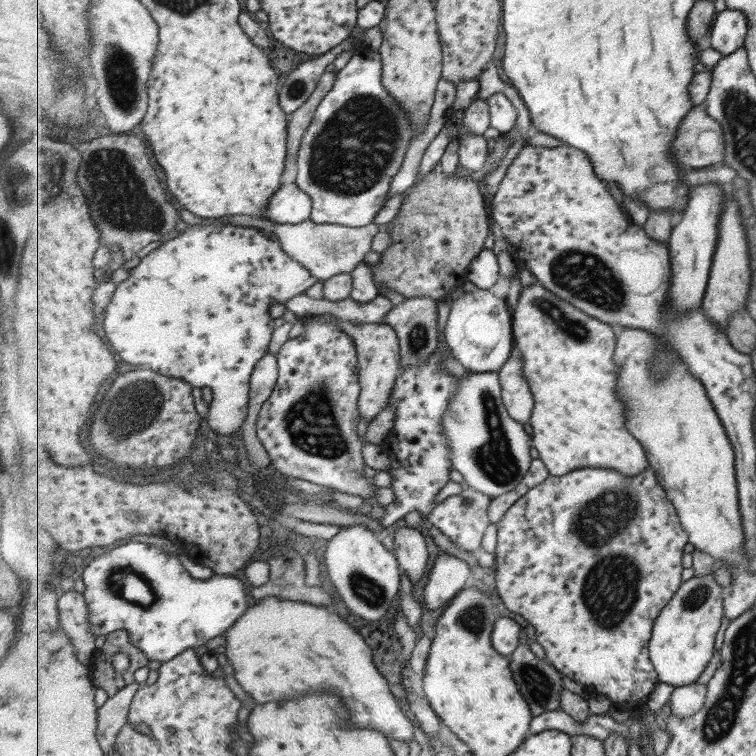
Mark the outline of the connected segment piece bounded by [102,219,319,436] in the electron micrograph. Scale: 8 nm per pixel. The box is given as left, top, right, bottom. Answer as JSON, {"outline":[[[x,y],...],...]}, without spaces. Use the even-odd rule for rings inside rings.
{"outline":[[[211,219],[208,222],[205,220],[205,222],[203,221],[199,224],[187,226],[180,233],[179,237],[165,242],[142,259],[135,256],[129,262],[124,261],[121,267],[130,270],[129,277],[118,283],[115,294],[109,305],[107,305],[102,326],[107,340],[112,344],[112,347],[115,348],[124,362],[135,364],[135,366],[145,366],[145,368],[154,370],[163,376],[183,379],[200,389],[203,386],[210,387],[213,392],[213,399],[208,410],[208,424],[212,432],[224,434],[225,436],[239,436],[239,433],[241,434],[241,424],[245,422],[247,408],[249,408],[251,372],[255,370],[255,367],[259,364],[259,360],[269,353],[271,336],[273,336],[273,330],[276,327],[275,320],[271,317],[271,305],[275,301],[286,305],[287,301],[293,297],[303,294],[305,291],[313,290],[313,284],[317,284],[319,278],[313,276],[301,262],[297,262],[295,258],[291,258],[287,252],[283,251],[282,245],[279,242],[267,239],[264,236],[265,232],[259,230],[259,228],[232,226],[217,219]]]}

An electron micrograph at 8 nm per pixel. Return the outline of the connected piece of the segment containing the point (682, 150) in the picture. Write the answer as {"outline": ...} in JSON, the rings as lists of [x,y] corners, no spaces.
{"outline":[[[697,105],[691,110],[690,114],[685,116],[685,120],[679,126],[679,134],[677,134],[675,142],[673,142],[671,153],[675,155],[675,159],[684,168],[699,168],[707,167],[710,164],[715,164],[715,162],[725,163],[726,150],[727,147],[725,146],[725,137],[721,123],[708,113],[707,108]]]}

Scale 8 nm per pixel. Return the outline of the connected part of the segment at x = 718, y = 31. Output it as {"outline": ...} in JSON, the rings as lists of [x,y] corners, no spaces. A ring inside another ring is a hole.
{"outline":[[[726,8],[721,11],[711,28],[711,46],[724,55],[733,54],[747,43],[749,18],[743,10]]]}

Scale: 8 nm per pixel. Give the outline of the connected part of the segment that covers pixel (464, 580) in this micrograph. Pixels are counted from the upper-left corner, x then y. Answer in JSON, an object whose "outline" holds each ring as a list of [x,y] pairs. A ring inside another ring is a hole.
{"outline":[[[439,550],[434,566],[425,584],[425,600],[422,606],[426,611],[441,608],[472,582],[473,570],[466,562],[443,550]]]}

